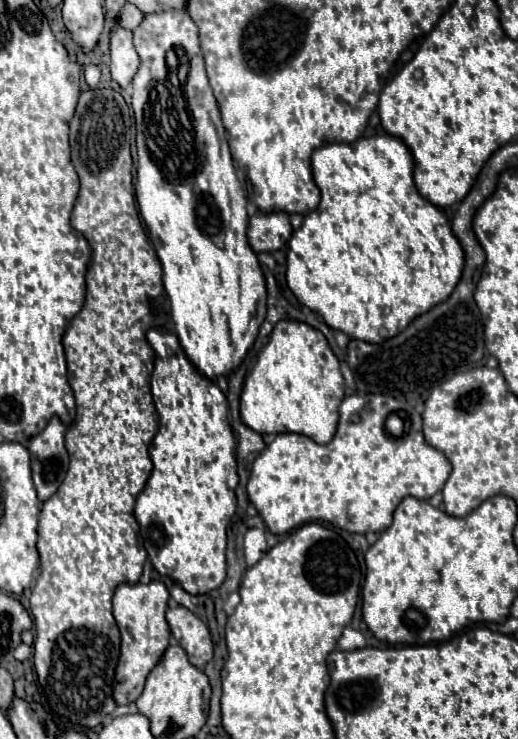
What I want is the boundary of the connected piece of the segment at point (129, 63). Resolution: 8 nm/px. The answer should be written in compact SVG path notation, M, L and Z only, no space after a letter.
M120 26L112 28L112 40L110 40L110 54L112 54L112 62L110 62L110 74L112 80L126 90L140 66L138 54L134 50L132 44L132 32L124 30Z

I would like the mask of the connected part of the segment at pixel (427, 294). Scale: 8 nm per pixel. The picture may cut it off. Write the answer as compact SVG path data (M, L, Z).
M386 134L386 136L358 138L352 144L330 144L330 148L328 146L322 146L322 148L314 150L310 164L312 164L314 182L316 182L322 198L320 198L318 208L304 218L302 228L296 230L292 234L292 238L290 238L290 244L288 244L288 266L286 266L286 282L288 282L288 288L294 292L294 296L298 298L300 304L304 304L310 310L322 314L322 318L326 320L326 324L330 328L342 330L344 334L348 334L350 338L356 338L356 340L381 344L388 338L392 338L402 332L416 316L428 312L430 308L434 308L436 304L444 302L452 294L452 290L458 284L460 274L462 274L464 252L462 252L456 236L452 234L450 222L448 224L448 220L444 218L444 212L439 207L432 206L430 202L426 202L426 200L420 198L420 194L418 194L418 190L414 186L414 180L412 180L414 160L412 160L412 154L404 146L402 140Z

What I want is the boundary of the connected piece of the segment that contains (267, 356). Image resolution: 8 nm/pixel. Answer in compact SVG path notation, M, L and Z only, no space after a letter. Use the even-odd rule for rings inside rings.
M280 320L270 342L260 350L256 364L244 380L240 394L240 418L258 434L296 432L318 444L328 444L338 426L338 406L344 398L340 362L324 334L298 320Z

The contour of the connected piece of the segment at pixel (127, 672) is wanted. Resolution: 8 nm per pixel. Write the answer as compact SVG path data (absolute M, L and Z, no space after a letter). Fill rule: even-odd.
M152 580L150 584L120 584L114 592L114 618L122 634L122 648L120 648L120 662L116 668L114 678L114 700L118 704L134 702L144 688L144 682L150 670L156 666L164 650L168 648L170 640L170 626L164 618L168 608L168 590L164 582Z

